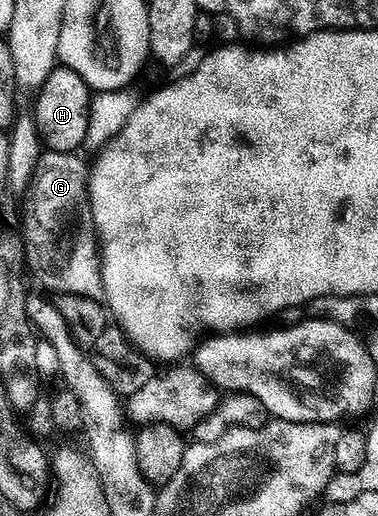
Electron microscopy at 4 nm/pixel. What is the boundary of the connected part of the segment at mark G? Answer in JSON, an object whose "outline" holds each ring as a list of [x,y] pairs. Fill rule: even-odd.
{"outline":[[[53,149],[41,152],[27,178],[28,194],[24,197],[24,260],[27,268],[36,271],[41,283],[63,295],[99,298],[102,293],[100,283],[100,256],[96,249],[94,225],[88,222],[88,176],[86,165],[76,158],[75,152],[59,153]]]}

